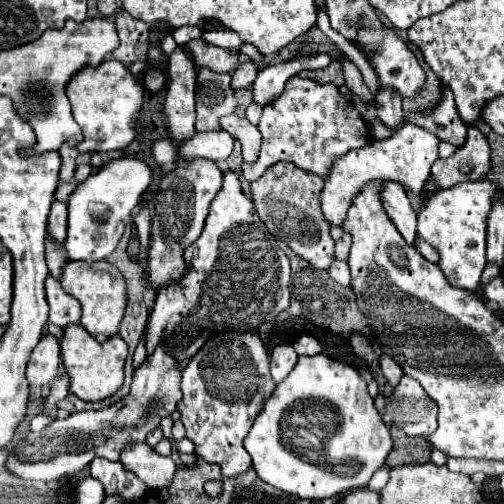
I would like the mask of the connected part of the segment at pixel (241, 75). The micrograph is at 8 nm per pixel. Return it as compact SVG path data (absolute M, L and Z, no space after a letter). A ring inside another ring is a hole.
M245 61L245 63L239 63L231 81L233 81L233 91L239 91L239 89L245 89L249 87L257 77L257 65L253 61Z

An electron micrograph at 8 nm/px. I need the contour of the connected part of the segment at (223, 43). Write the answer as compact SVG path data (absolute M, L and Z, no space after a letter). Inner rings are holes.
M213 29L213 31L203 31L203 39L215 47L223 47L229 53L239 53L241 51L241 39L237 33L229 29Z

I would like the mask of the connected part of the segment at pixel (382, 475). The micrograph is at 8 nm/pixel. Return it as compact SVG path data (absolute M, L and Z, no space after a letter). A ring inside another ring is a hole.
M382 467L378 471L376 471L371 480L368 483L368 488L372 491L379 492L389 480L389 470L388 468Z

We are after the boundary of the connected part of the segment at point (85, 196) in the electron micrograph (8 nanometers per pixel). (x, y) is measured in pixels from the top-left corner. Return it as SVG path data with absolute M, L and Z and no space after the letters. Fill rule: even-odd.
M115 159L109 165L101 167L97 173L91 173L85 181L77 185L77 189L67 199L67 239L65 251L69 259L81 259L85 263L95 263L107 259L117 247L127 215L131 217L133 207L141 201L141 195L151 183L151 169L145 161L139 159Z

